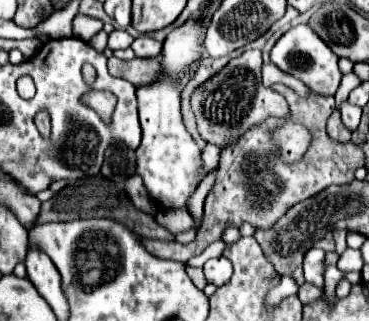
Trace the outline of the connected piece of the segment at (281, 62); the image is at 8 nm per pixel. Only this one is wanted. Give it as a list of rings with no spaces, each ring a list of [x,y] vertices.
[[[297,25],[291,27],[273,47],[271,51],[271,61],[283,69],[289,75],[295,75],[297,79],[301,79],[311,91],[319,93],[319,95],[335,95],[339,81],[341,81],[341,71],[337,67],[339,57],[319,39],[319,35],[315,35],[315,31],[311,31],[309,25]]]

